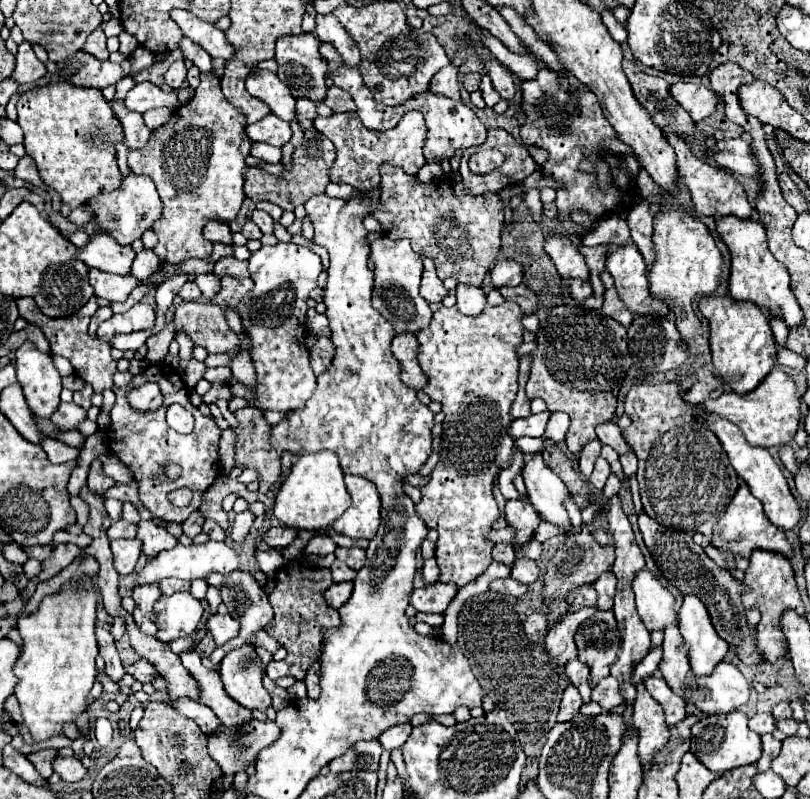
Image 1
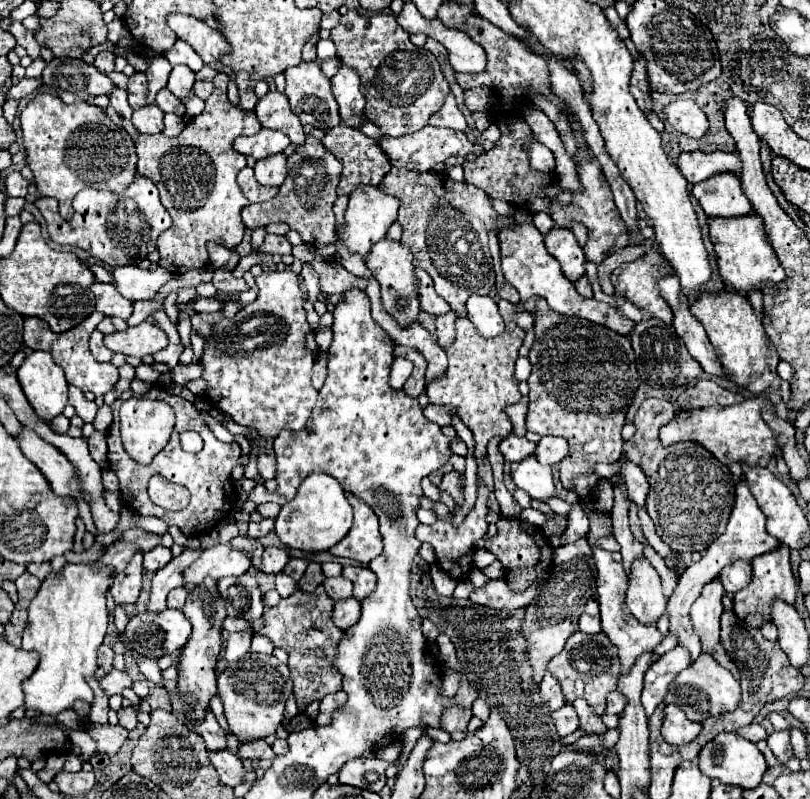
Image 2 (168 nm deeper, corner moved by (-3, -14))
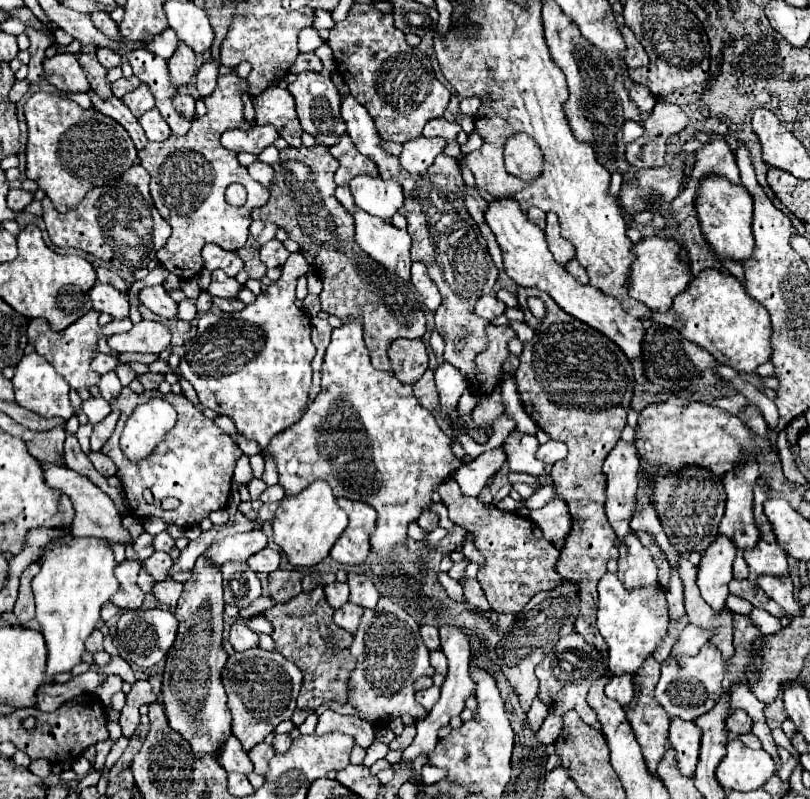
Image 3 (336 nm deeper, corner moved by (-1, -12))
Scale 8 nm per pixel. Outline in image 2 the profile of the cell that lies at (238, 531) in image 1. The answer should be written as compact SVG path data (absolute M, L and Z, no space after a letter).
M263 518L261 522L251 522L249 524L249 536L251 538L263 538L263 536L267 536L271 530L273 530L273 524L275 524L275 520L273 518Z

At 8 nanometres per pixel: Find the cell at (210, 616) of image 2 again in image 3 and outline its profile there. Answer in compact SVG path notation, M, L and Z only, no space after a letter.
M203 556L193 568L193 576L183 584L183 594L177 602L175 618L179 620L179 632L175 644L167 654L165 674L163 674L163 706L167 712L169 726L177 730L193 748L195 754L215 754L221 742L231 734L231 714L227 708L227 694L221 684L221 670L227 662L223 650L223 588L221 588L221 570L209 564Z

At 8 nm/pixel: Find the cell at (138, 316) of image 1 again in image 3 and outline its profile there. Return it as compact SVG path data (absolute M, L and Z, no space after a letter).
M141 320L125 334L113 334L107 338L107 344L115 352L143 352L143 354L159 354L169 346L171 334L159 322Z

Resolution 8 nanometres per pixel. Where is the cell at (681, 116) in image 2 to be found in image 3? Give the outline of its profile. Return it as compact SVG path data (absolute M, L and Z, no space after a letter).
M657 102L653 112L645 118L645 136L631 142L625 158L631 166L655 168L665 164L666 142L671 134L679 134L689 124L689 116L671 102Z

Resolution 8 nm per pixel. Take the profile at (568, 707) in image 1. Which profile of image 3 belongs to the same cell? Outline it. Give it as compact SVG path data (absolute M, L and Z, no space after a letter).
M549 714L543 722L543 726L539 728L537 732L537 738L539 742L543 744L551 744L557 740L557 734L561 734L561 716L555 716L555 714Z

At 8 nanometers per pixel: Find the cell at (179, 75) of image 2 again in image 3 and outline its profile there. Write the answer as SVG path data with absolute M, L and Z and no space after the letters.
M179 42L177 52L173 54L173 58L169 58L169 74L171 74L173 86L177 86L177 88L187 86L193 80L193 76L197 74L195 52L187 44Z

